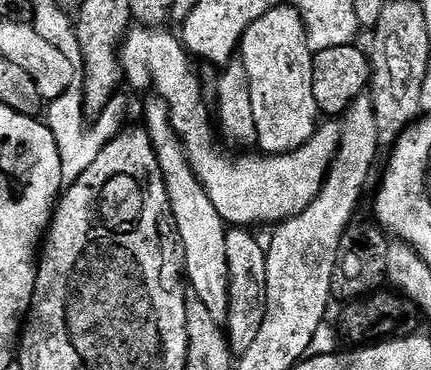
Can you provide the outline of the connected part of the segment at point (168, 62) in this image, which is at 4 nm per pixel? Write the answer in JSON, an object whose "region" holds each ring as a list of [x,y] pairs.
{"region":[[[132,26],[128,29],[128,35],[120,46],[120,67],[123,79],[132,88],[144,92],[151,86],[157,97],[166,105],[170,123],[176,130],[176,135],[184,143],[188,161],[192,164],[198,182],[204,190],[210,202],[214,202],[214,210],[228,226],[253,226],[252,224],[279,225],[290,219],[291,216],[302,214],[314,198],[322,190],[324,180],[328,177],[328,169],[332,167],[332,161],[336,159],[336,152],[340,149],[341,125],[336,122],[324,122],[317,127],[313,136],[307,140],[298,150],[283,153],[279,158],[269,158],[267,155],[260,156],[231,156],[220,145],[221,137],[214,127],[214,116],[208,113],[208,104],[204,101],[204,88],[200,85],[200,76],[196,73],[193,57],[184,47],[179,35],[171,36],[160,26]]]}

